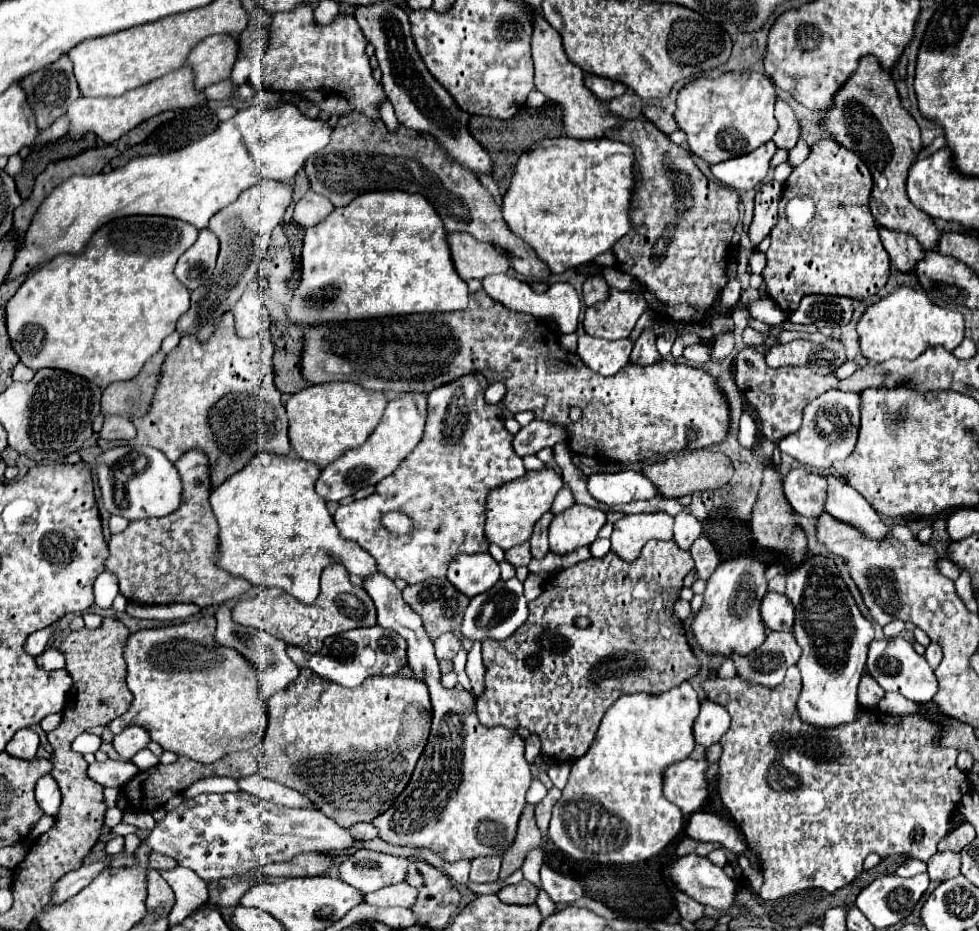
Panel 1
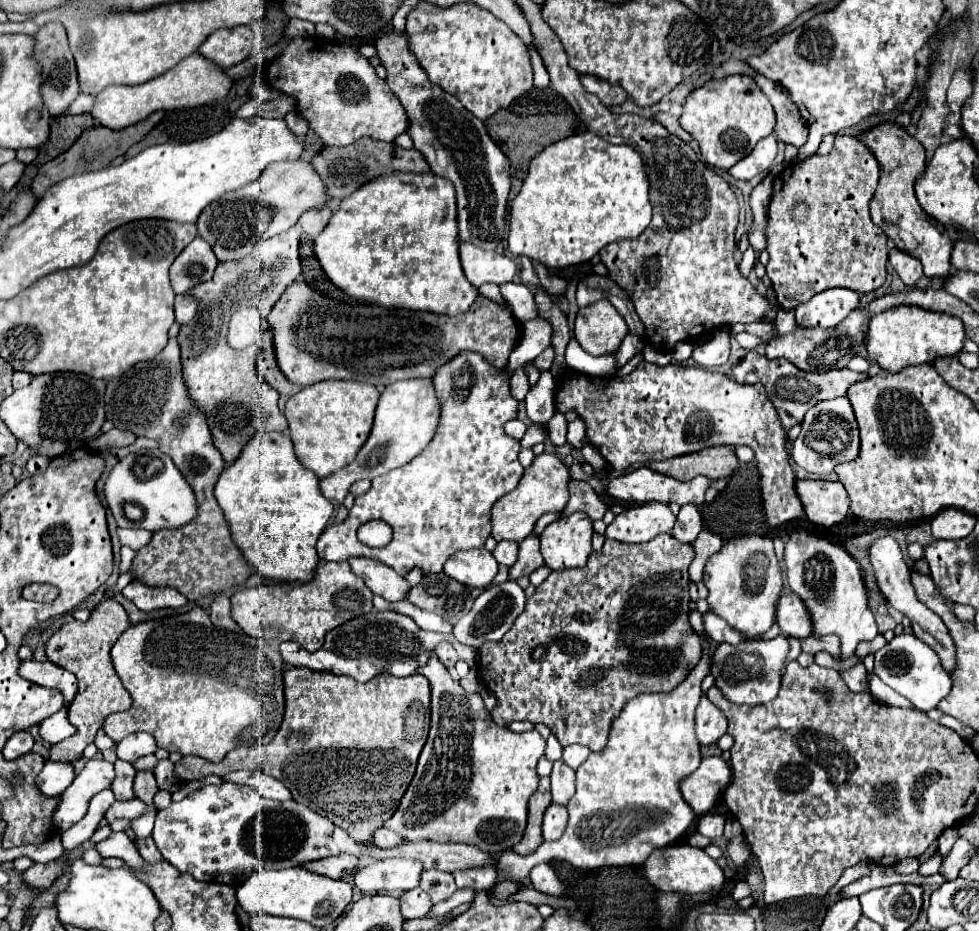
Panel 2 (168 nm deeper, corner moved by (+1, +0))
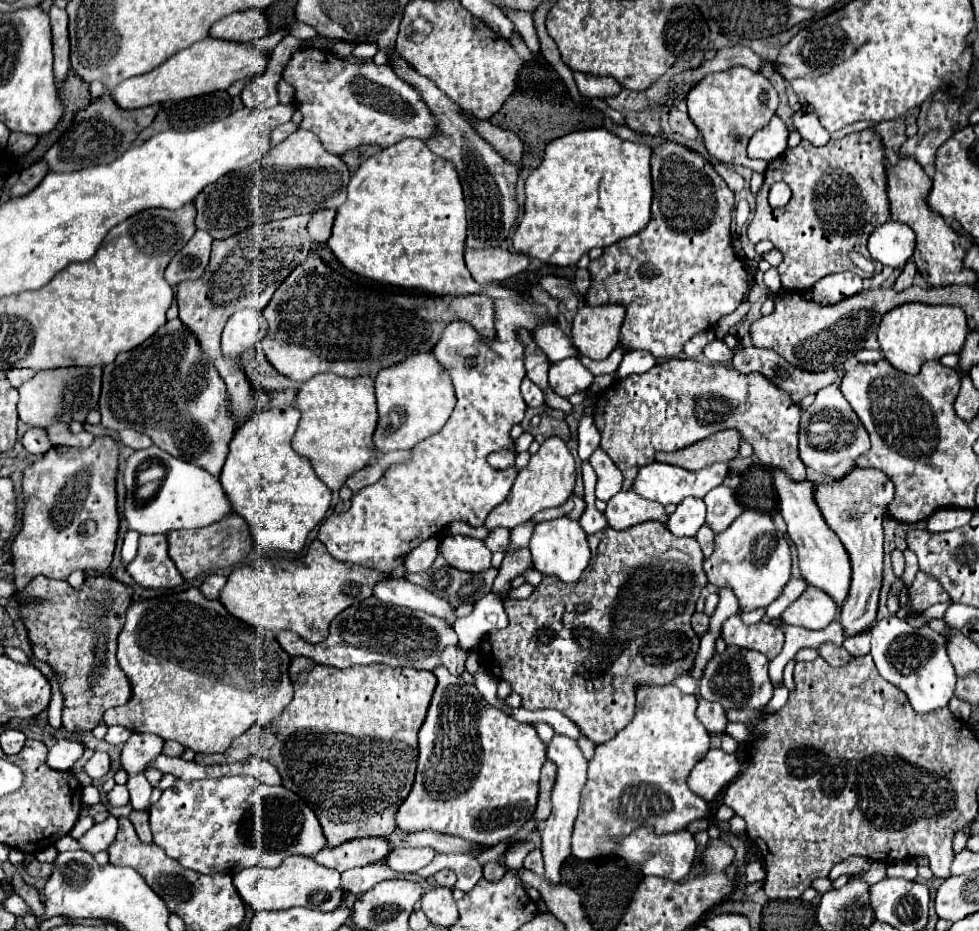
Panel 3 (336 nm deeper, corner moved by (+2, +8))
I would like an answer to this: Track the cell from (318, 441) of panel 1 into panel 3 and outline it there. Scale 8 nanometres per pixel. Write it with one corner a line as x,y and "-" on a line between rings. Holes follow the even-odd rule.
319,373
307,383
299,387
297,393
297,409
301,411
301,421
297,425
297,431
293,435
293,449
309,457
313,463
313,469
317,471
319,479
333,489
339,491
345,481
359,469
367,467
373,455
377,453
377,447
373,443
373,433
377,427
377,403
375,403
375,391
373,391
373,379
371,377
339,377
335,373

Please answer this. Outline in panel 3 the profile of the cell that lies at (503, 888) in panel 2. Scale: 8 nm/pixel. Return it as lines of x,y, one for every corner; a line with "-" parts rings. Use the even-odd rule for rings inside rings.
485,863
483,865
483,877
489,881
499,881
505,875
505,865
501,863

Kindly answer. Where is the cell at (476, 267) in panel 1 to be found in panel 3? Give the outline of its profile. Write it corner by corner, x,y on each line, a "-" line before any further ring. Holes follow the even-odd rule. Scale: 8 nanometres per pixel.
467,249
465,263
477,283
501,283
527,269
529,257
503,249

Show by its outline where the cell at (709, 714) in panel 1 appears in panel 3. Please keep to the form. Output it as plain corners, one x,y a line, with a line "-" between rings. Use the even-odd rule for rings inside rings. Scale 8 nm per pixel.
699,699
697,707
697,719
705,725
709,733
723,733
729,725
729,719
719,703
711,703
707,699

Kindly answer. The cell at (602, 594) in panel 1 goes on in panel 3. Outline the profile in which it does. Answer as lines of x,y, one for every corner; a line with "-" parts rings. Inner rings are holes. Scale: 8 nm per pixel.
647,521
639,523
635,527
617,531
617,529
603,529
599,533
591,535
591,565
581,575
577,583
563,583
555,577
543,577
543,581
533,589
533,593
527,599
507,599
507,615
509,625
499,631
491,631
481,641
481,659
485,669
497,677
511,683
513,691
523,697
525,709
557,709
565,713
571,721
577,723
577,727
593,741
593,743
605,743
613,739
631,719
635,709
635,691
645,685
669,685
675,677
691,671
695,653
699,649
699,637
691,629
691,615
695,613
695,603
707,585
707,575
703,571
703,553
695,537
675,537
663,523
659,521

